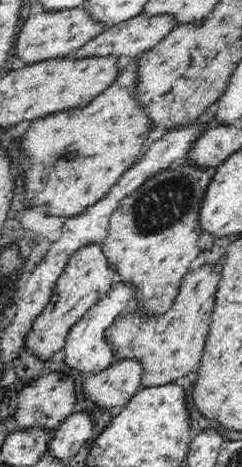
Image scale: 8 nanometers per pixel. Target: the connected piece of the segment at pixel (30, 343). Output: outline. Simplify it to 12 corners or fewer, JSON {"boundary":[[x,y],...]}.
{"boundary":[[89,243],[69,259],[26,348],[51,359],[118,270]]}

